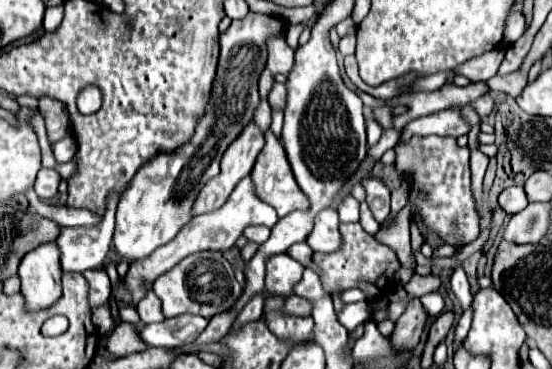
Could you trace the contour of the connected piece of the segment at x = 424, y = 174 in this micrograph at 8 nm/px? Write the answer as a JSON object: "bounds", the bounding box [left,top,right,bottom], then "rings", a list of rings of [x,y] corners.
{"bounds":[396,136,478,244],"rings":[[[414,136],[408,142],[396,144],[396,168],[400,176],[412,178],[410,204],[418,210],[422,226],[434,230],[444,242],[456,244],[476,240],[478,212],[470,190],[470,150],[460,148],[456,138]]]}

